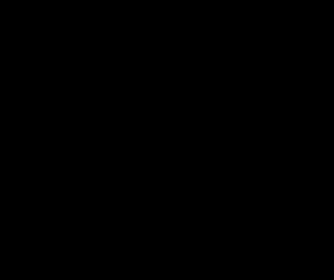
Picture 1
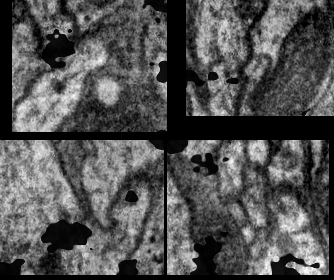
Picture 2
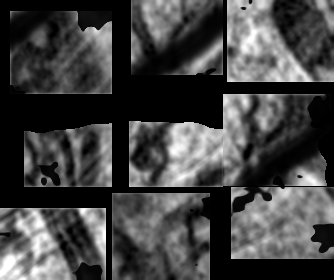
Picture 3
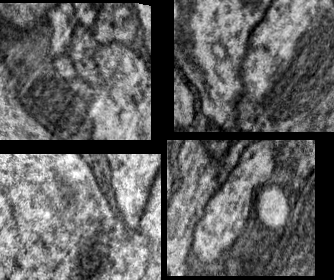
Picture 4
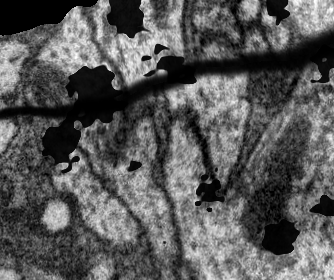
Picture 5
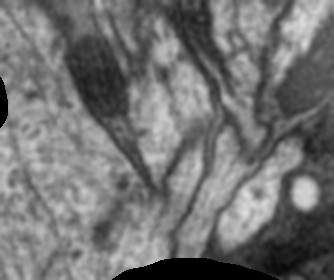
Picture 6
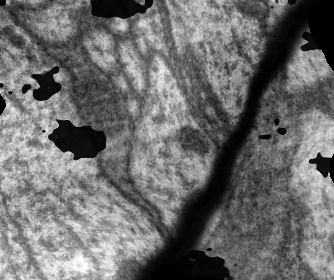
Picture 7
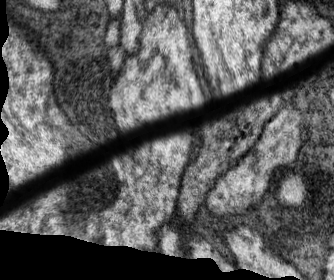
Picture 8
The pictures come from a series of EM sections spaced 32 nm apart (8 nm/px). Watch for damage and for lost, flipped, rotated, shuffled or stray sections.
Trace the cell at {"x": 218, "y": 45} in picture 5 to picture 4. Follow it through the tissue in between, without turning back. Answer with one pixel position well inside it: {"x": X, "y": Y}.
{"x": 133, "y": 111}

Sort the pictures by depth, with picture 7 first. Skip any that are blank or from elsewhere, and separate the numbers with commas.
7, 3, 2, 6, 4, 5, 8

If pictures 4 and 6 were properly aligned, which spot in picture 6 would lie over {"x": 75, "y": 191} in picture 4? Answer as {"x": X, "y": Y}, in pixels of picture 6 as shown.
{"x": 93, "y": 151}

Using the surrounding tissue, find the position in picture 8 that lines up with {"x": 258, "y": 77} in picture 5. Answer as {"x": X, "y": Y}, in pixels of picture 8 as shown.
{"x": 102, "y": 104}

